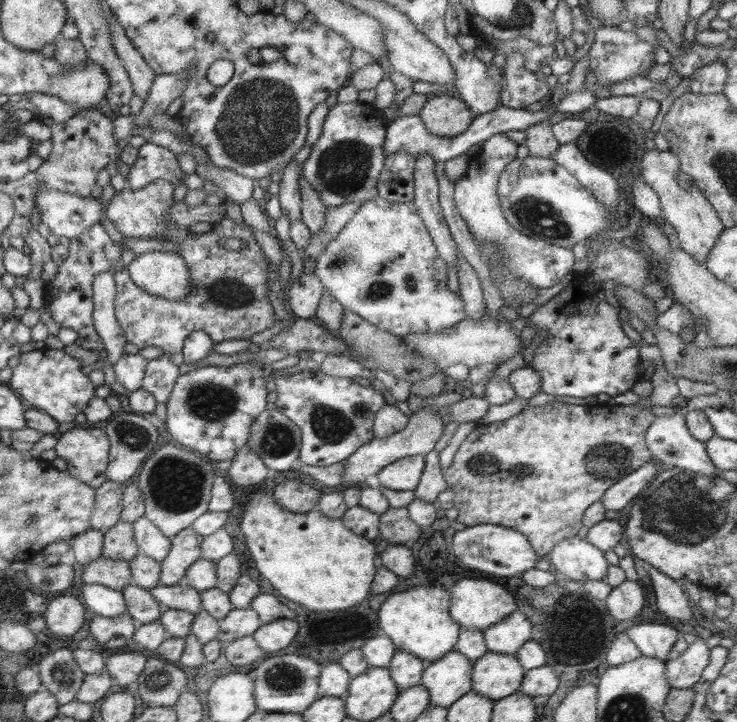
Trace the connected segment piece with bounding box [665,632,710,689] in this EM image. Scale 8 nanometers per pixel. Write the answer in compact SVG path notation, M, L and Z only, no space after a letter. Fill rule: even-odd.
M696 632L695 640L682 654L665 662L665 676L670 688L691 688L707 666L709 651L705 634Z

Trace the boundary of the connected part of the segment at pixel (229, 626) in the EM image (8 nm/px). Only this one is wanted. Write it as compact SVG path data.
M249 606L247 608L232 608L219 624L216 639L226 645L235 638L252 635L261 621L257 613Z

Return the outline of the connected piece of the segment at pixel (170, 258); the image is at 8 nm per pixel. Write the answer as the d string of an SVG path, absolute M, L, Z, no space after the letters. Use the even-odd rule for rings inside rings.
M174 252L137 255L123 275L144 292L171 301L184 298L190 288L187 267Z

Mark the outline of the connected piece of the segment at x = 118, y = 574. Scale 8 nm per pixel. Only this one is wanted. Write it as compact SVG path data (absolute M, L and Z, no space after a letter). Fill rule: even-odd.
M103 556L84 565L81 578L84 584L101 584L117 591L132 583L127 561L103 558Z

